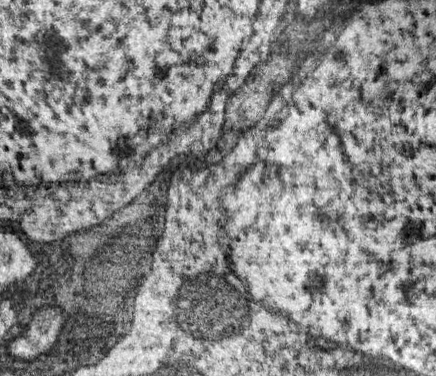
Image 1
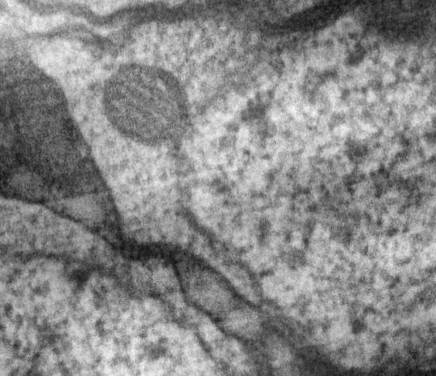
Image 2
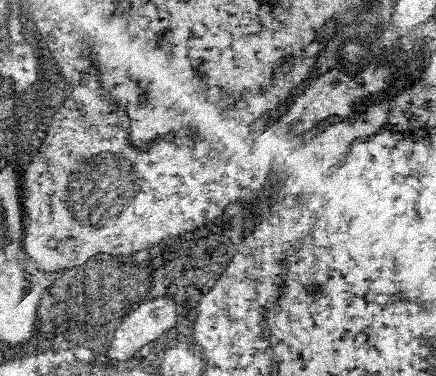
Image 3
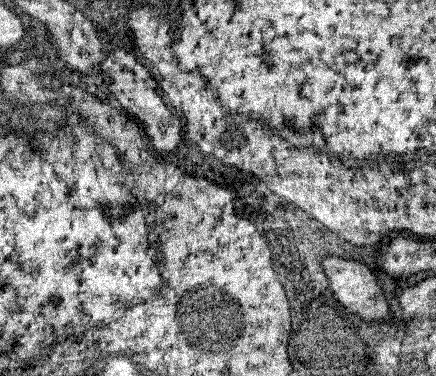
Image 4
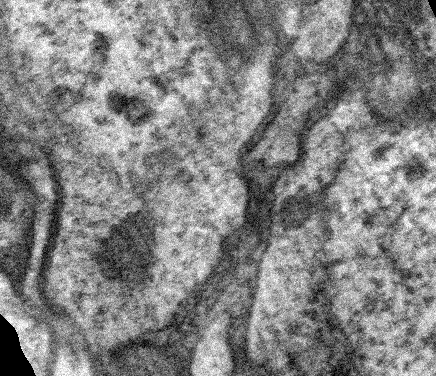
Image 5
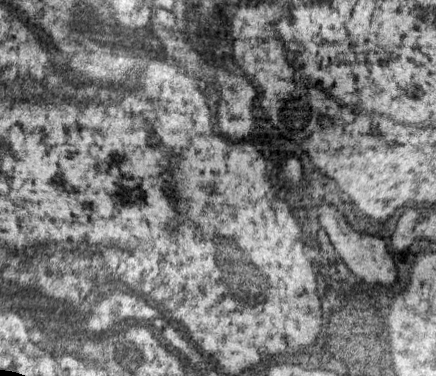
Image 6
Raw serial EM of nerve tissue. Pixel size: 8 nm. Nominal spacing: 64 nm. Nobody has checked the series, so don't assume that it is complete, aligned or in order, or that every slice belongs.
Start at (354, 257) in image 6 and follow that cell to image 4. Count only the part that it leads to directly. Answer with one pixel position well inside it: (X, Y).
(354, 284)

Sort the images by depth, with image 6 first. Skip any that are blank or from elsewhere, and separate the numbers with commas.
6, 5, 4, 3, 2, 1

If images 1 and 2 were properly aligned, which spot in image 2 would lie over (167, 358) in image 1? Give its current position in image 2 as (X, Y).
(91, 48)

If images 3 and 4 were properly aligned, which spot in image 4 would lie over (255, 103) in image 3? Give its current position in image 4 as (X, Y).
(136, 153)

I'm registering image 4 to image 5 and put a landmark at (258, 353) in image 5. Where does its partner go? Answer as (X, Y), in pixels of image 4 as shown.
(356, 232)

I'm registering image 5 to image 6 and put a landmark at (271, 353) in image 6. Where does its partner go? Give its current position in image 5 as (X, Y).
(80, 306)

